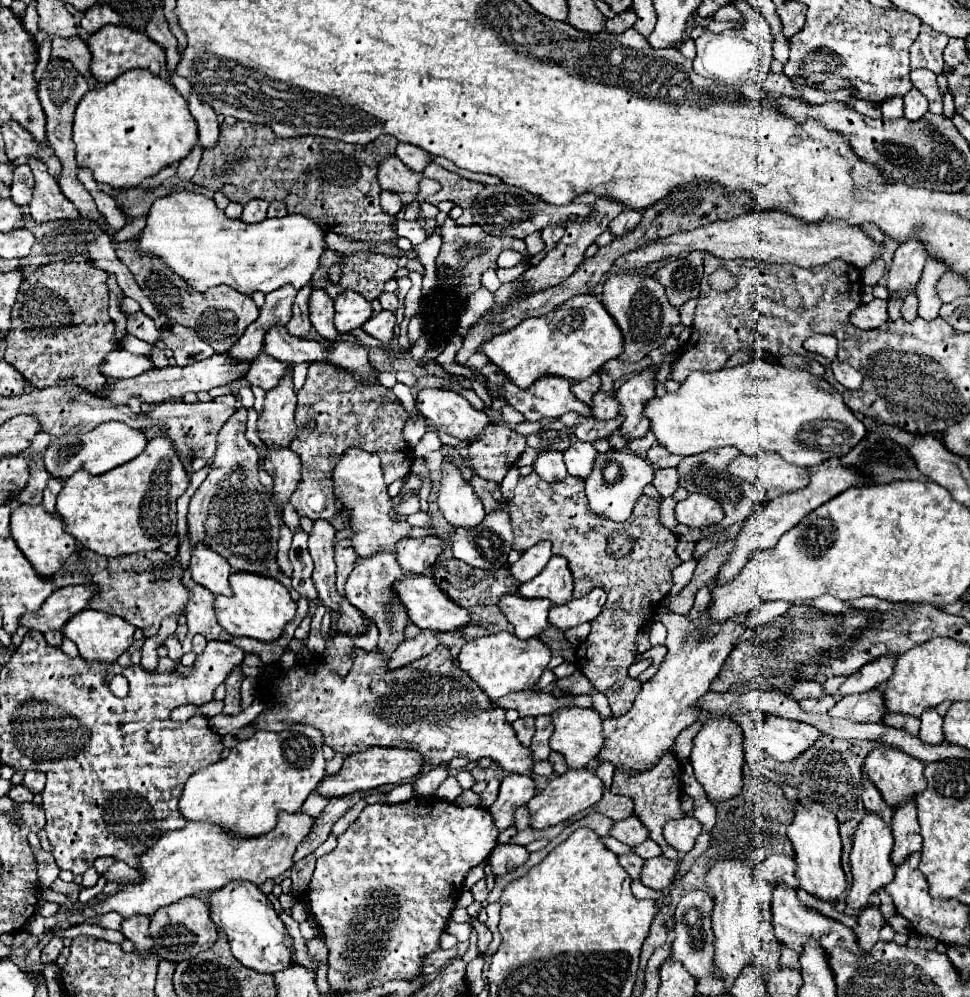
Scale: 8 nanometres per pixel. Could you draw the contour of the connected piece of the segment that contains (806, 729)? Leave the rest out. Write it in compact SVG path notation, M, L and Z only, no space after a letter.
M767 716L759 728L759 748L779 762L789 762L803 754L821 732L805 722L783 716Z

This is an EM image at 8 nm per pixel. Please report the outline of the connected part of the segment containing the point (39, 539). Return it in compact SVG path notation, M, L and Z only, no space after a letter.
M21 504L11 512L11 536L33 564L33 568L43 576L53 576L63 560L67 560L75 550L75 538L65 532L63 520L59 514L51 514L43 510L43 504Z

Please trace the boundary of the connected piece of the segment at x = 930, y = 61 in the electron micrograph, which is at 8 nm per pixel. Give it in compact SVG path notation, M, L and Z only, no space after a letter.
M921 24L919 38L911 46L911 68L927 68L931 72L943 74L943 48L947 46L947 36Z

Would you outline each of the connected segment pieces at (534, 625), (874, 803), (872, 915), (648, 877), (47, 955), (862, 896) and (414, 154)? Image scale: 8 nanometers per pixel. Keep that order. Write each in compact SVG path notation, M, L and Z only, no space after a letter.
M507 594L499 600L499 608L507 620L515 626L515 636L521 640L539 636L549 626L547 612L551 602L543 598L523 598L519 594Z
M863 772L863 794L861 794L861 798L863 798L863 804L865 804L867 810L881 814L883 820L885 820L887 824L891 824L893 808L883 800L883 796L881 796L881 792L875 788L875 784L871 784L871 780L867 780L865 772Z
M869 906L865 908L859 916L857 916L857 926L853 928L855 936L857 936L857 944L859 948L863 948L865 952L871 950L875 946L875 942L879 940L879 930L885 926L885 918L879 912L877 906Z
M657 856L651 860L645 860L643 872L641 872L641 882L653 890L667 890L675 878L677 872L677 862Z
M59 936L51 938L49 944L43 948L43 956L41 956L41 960L43 960L43 962L55 962L57 956L59 956L59 952L61 952L61 948L63 948L63 940L61 940Z
M871 812L865 814L865 818L859 822L859 828L853 836L853 850L851 850L851 874L853 874L853 886L847 896L847 904L853 908L865 906L869 902L869 896L887 886L895 876L895 866L891 862L891 850L893 850L893 834L879 816L871 816Z
M397 144L395 154L415 172L423 172L425 166L432 161L431 154L425 154L421 148L415 148L412 144Z

